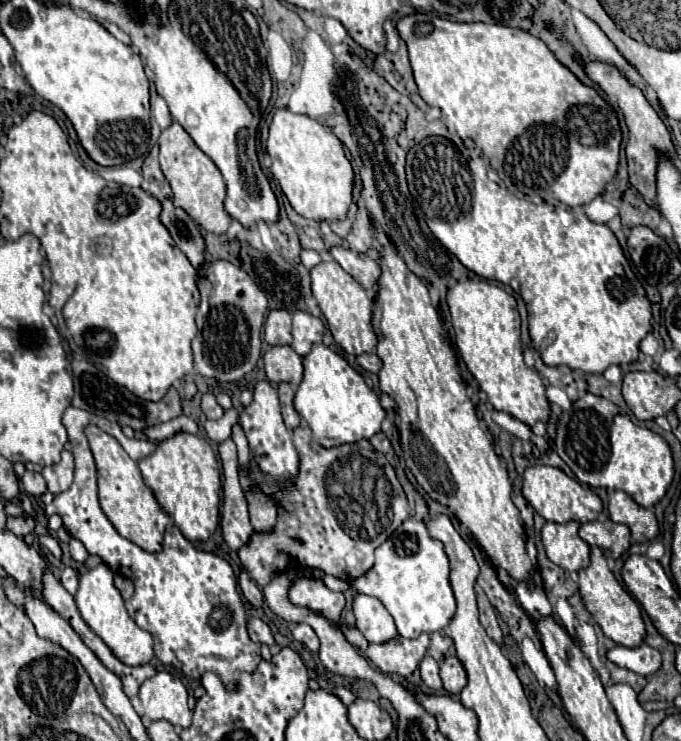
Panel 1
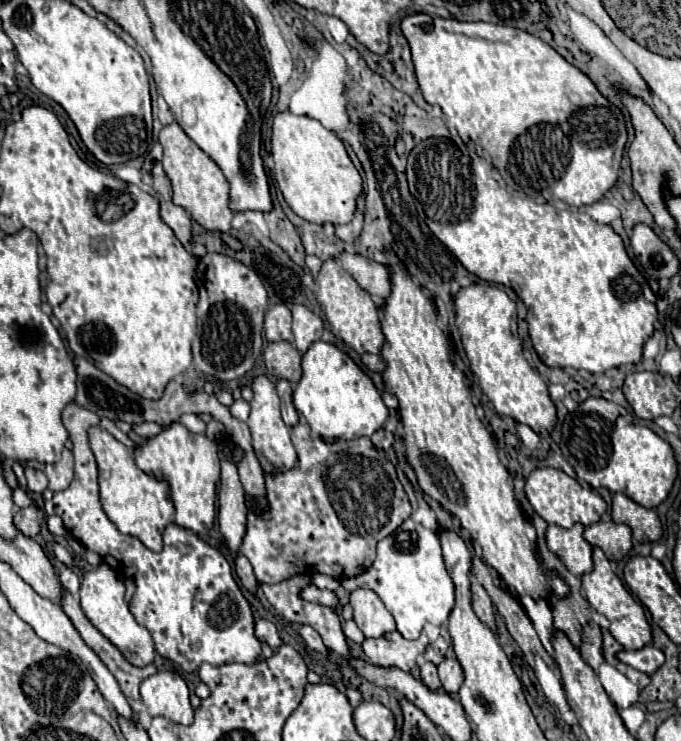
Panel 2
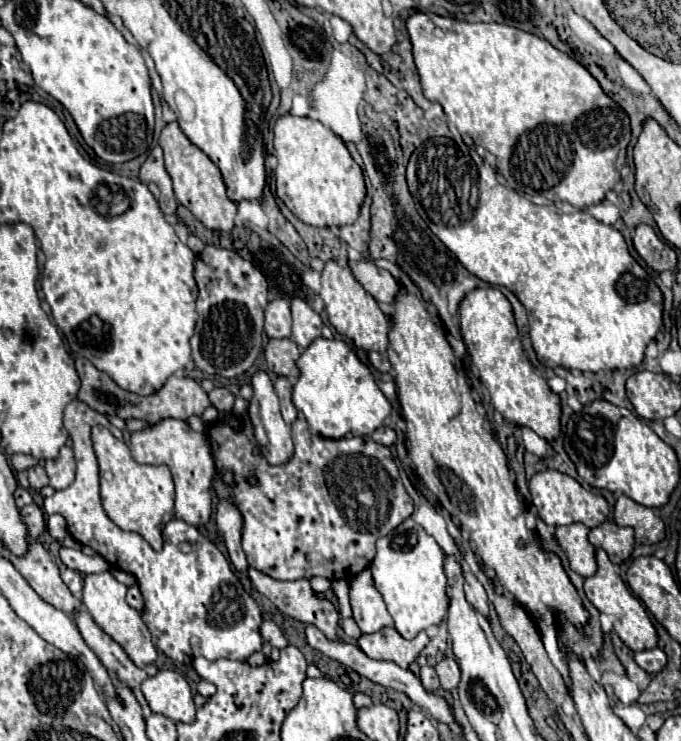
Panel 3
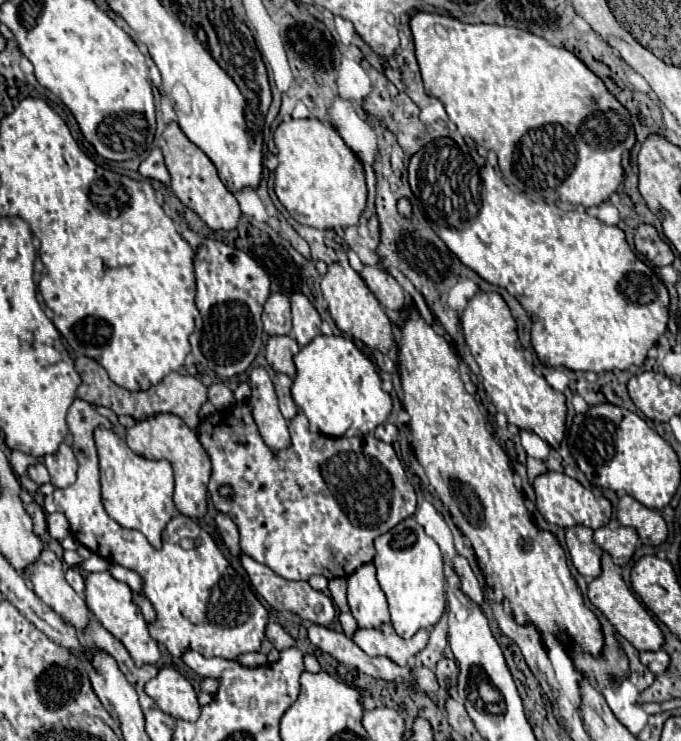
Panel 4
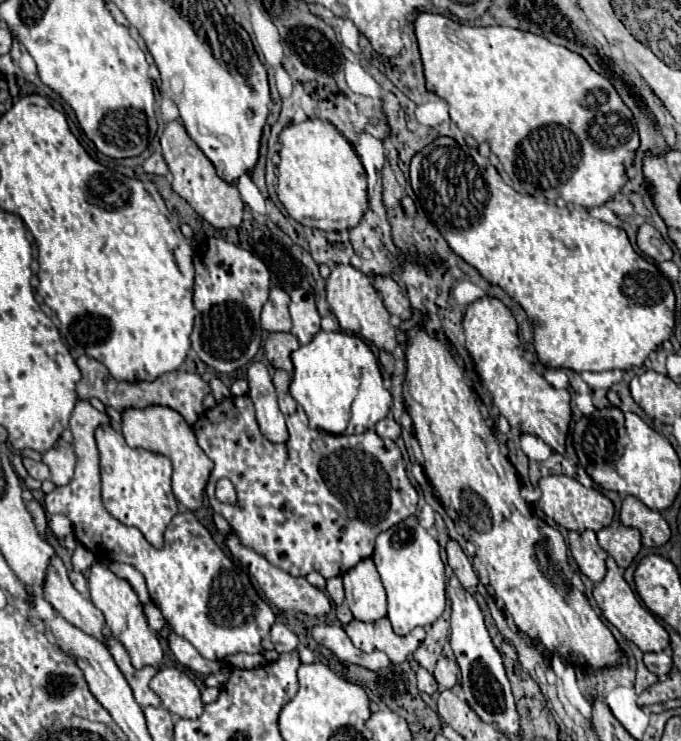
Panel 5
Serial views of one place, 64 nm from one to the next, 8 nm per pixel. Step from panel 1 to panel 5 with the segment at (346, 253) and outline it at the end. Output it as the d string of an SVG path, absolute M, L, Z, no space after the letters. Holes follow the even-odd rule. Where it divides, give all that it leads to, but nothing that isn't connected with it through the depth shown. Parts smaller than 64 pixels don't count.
M374 276L374 286L382 294L384 306L392 316L396 314L400 320L408 320L412 316L412 306L408 296L394 280L380 280L380 276Z

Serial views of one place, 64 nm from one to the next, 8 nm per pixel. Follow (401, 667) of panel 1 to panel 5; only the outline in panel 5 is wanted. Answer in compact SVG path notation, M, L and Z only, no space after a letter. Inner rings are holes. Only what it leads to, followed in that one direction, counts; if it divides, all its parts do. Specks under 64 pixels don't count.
M354 618L342 628L356 648L362 652L382 650L394 664L404 662L406 656L412 654L424 640L424 628L414 628L406 636L396 636L388 618L380 618L376 622L362 622Z

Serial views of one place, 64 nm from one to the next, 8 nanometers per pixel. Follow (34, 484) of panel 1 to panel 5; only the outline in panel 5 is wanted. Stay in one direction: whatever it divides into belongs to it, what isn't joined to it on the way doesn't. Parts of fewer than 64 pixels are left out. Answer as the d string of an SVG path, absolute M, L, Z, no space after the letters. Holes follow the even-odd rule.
M24 458L24 468L28 470L28 474L30 474L32 478L36 478L36 480L40 480L40 482L50 476L50 470L48 470L48 466L46 466L44 462L34 462L34 460L30 460L30 458Z

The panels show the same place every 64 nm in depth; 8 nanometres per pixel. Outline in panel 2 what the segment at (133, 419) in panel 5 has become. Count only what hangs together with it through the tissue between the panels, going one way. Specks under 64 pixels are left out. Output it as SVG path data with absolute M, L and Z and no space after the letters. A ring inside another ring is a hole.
M172 422L152 438L144 438L134 448L134 460L140 470L170 482L170 496L176 508L174 522L182 528L190 528L196 534L204 534L214 526L216 518L216 484L220 480L218 444L206 434L194 434L184 424Z

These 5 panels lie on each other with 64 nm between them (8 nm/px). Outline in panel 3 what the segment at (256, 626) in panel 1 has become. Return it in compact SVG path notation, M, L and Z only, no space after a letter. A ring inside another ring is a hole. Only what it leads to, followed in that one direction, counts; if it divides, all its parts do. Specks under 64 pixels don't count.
M264 620L262 626L260 626L260 634L266 642L270 642L274 648L286 648L288 646L288 640L286 636L282 634L282 630L272 622L272 620Z

